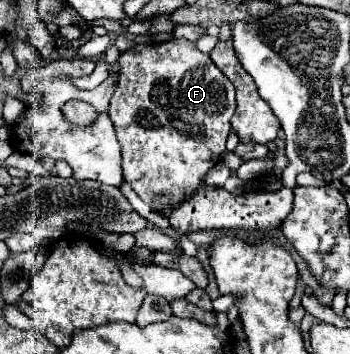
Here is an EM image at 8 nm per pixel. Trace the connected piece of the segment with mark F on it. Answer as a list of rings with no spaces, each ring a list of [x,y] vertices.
[[[173,38],[159,46],[137,44],[131,50],[121,52],[119,66],[121,74],[111,98],[109,116],[123,154],[123,178],[145,204],[165,196],[167,206],[173,208],[191,190],[195,192],[199,188],[205,174],[225,154],[225,142],[231,130],[229,120],[235,112],[235,88],[229,78],[217,70],[209,54],[201,52],[195,42],[185,38]]]

